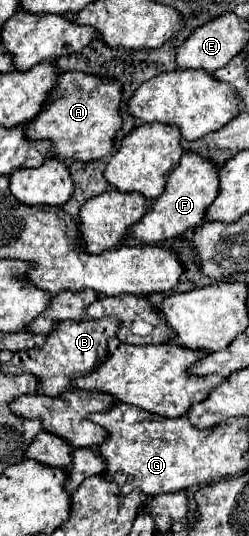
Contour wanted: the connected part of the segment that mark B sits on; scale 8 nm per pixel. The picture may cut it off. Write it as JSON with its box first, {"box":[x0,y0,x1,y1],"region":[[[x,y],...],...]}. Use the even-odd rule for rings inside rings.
{"box":[20,318,118,396],"region":[[[114,318],[82,320],[82,322],[66,320],[48,334],[50,338],[46,338],[44,346],[20,352],[22,362],[28,368],[28,372],[38,378],[38,382],[42,386],[40,394],[60,396],[62,392],[72,388],[72,382],[78,376],[94,372],[96,364],[102,364],[102,360],[108,358],[108,340],[116,338],[116,334],[118,334],[118,320],[114,320]]]}

